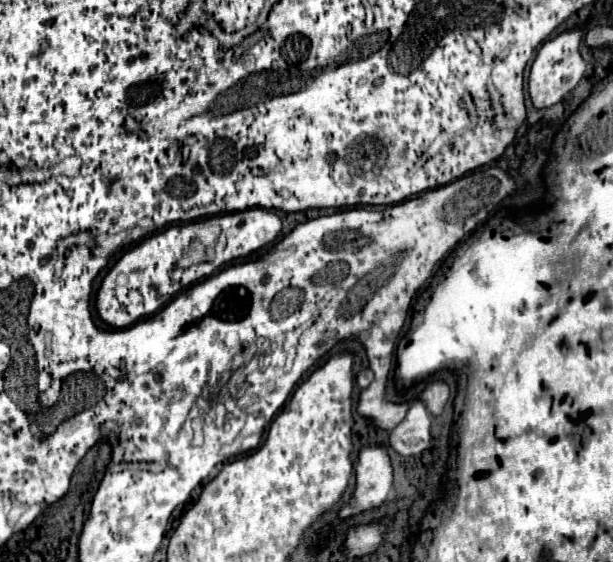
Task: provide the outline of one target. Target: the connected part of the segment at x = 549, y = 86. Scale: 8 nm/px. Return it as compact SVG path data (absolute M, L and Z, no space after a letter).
M566 30L554 40L542 44L538 50L536 60L532 62L530 68L530 98L534 108L544 110L554 104L558 104L576 84L578 84L578 70L576 70L576 56L578 56L578 46L582 42L582 30Z

